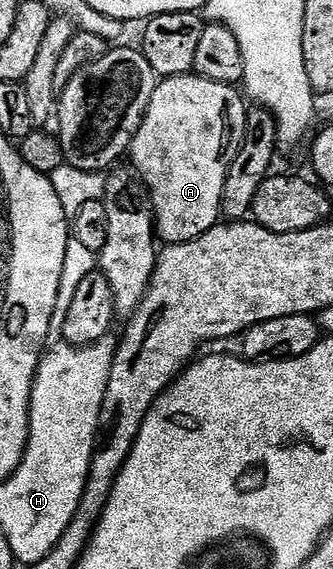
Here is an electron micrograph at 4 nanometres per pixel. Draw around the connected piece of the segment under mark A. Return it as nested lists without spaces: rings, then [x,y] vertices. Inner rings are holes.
[[[193,72],[175,78],[163,78],[152,92],[148,112],[136,136],[130,141],[128,158],[134,161],[133,173],[140,179],[148,195],[154,215],[154,228],[163,243],[187,242],[219,225],[224,184],[228,168],[242,147],[247,109],[243,95],[235,87],[202,78]]]

